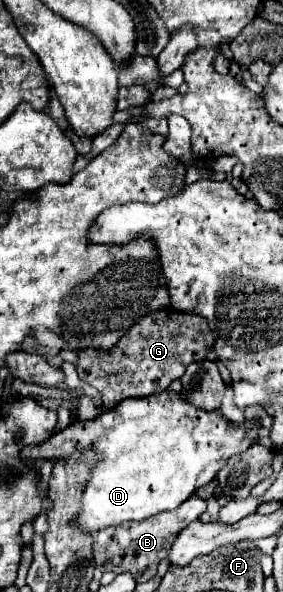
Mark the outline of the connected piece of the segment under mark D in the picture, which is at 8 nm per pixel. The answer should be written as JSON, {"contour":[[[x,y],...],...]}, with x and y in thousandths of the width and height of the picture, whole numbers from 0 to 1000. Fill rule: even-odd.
{"contour":[[[594,657],[565,660],[565,667],[523,667],[509,674],[438,674],[403,691],[346,701],[332,711],[261,711],[226,728],[177,735],[177,742],[163,742],[148,752],[85,755],[78,775],[113,775],[134,785],[148,775],[240,775],[276,758],[367,762],[360,779],[339,779],[325,792],[325,806],[290,840],[290,863],[269,877],[276,890],[332,900],[382,887],[495,880],[551,867],[622,860],[707,823],[735,819],[820,769],[862,765],[905,745],[919,721],[926,718],[905,708],[869,708],[862,715],[827,718],[777,694],[707,694],[700,688],[678,688],[678,681],[650,681],[636,664]]]}

